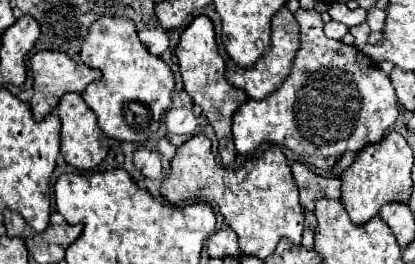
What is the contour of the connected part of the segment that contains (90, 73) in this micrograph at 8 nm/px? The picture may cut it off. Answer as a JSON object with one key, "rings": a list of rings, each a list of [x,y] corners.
{"rings":[[[41,50],[31,58],[31,72],[33,72],[33,90],[35,90],[31,98],[31,112],[33,118],[39,122],[57,108],[63,94],[67,92],[83,94],[87,84],[91,84],[93,80],[101,80],[101,70],[89,68],[87,64],[75,62],[63,52],[53,52],[53,50]]]}

